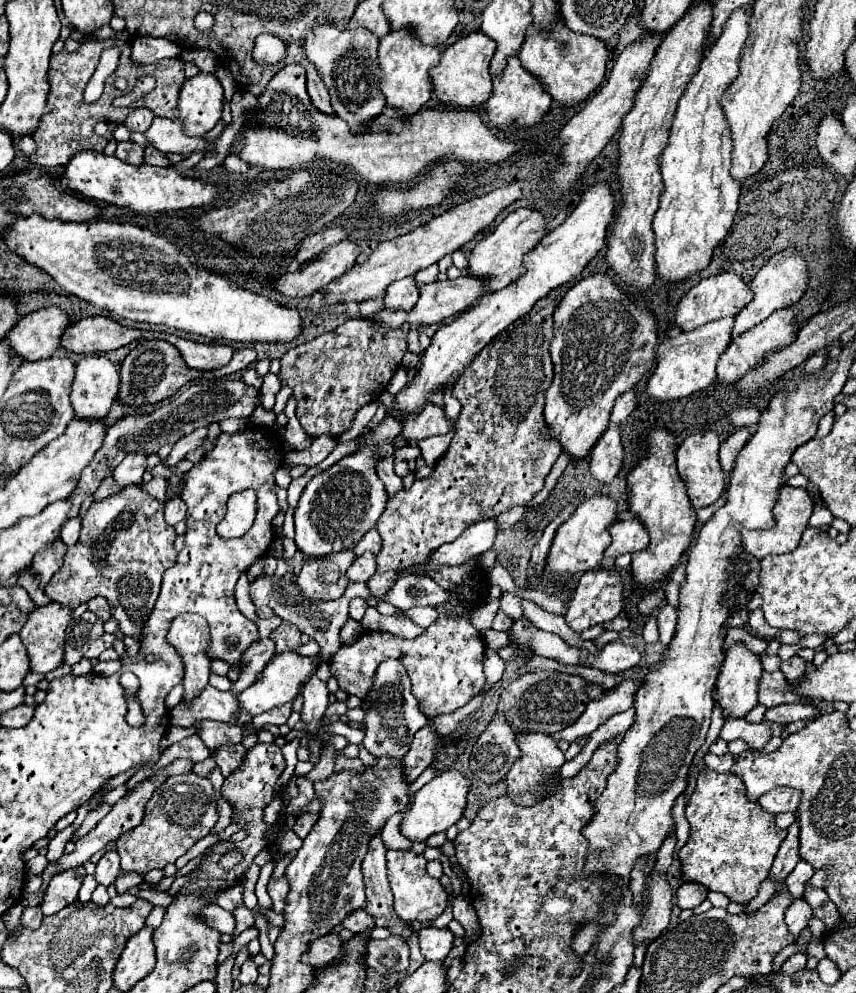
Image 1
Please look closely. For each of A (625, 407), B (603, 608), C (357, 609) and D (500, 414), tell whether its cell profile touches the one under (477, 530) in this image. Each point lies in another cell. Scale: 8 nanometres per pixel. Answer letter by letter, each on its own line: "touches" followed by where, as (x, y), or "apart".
A: apart
B: apart
C: apart
D: touches (441, 544)

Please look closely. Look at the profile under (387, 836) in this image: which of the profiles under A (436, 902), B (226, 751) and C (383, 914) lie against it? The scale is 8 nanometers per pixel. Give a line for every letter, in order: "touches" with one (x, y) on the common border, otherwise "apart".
A: touches (399, 849)
B: apart
C: touches (382, 842)

